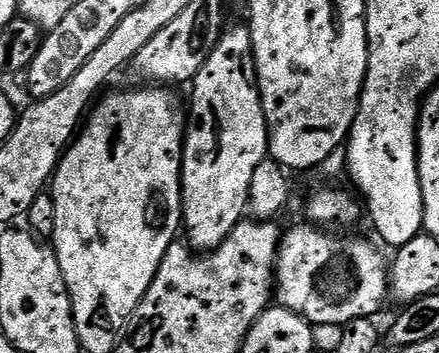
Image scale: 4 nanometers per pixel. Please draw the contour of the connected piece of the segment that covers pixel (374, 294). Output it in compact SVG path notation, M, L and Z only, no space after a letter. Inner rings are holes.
M305 225L294 226L283 233L276 267L277 301L314 326L336 324L343 327L357 318L374 318L382 301L388 298L388 258L366 238L345 238L342 232Z

